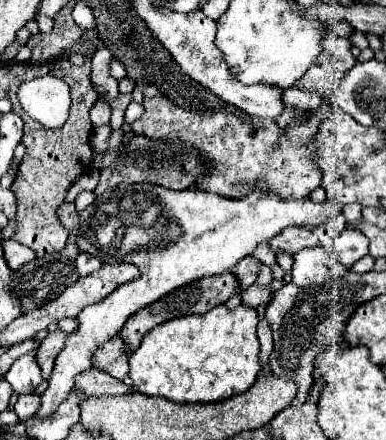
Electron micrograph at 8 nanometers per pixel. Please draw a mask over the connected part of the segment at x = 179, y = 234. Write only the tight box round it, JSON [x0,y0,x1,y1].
[36,183,340,417]

